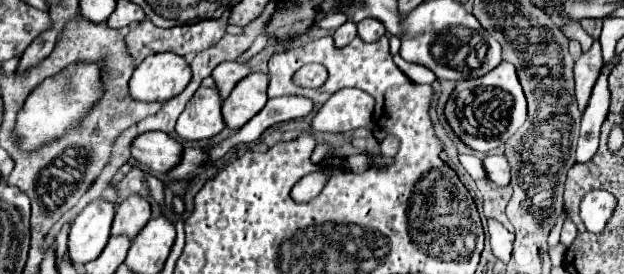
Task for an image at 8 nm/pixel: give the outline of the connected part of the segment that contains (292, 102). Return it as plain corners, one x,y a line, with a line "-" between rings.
284,95
284,97
268,99
264,109
256,117
252,117
232,137
228,137
228,139
220,141
216,147
212,147
208,157
210,157
210,161
224,157
232,147
236,147
240,143
256,141
268,127
284,123
284,121
292,121
292,119
302,119
302,117
310,115
312,109
314,109
314,101
300,97
300,95

